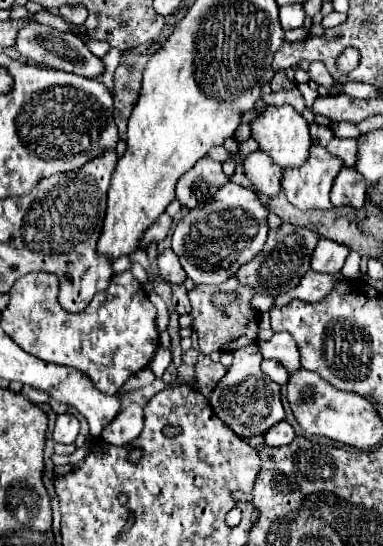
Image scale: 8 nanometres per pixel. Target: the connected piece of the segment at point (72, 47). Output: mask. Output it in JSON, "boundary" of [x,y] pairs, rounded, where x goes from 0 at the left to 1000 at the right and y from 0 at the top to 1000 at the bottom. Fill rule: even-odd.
{"boundary":[[[78,40],[68,44],[63,51],[47,55],[47,70],[42,70],[42,92],[99,114],[99,117],[115,117],[115,121],[131,121],[141,128],[162,128],[162,132],[188,132],[188,136],[204,136],[204,139],[219,139],[219,143],[235,143],[235,147],[256,147],[266,143],[266,136],[277,132],[277,121],[272,121],[272,110],[245,103],[219,81],[209,70],[178,62],[178,59],[157,59],[146,51],[131,51],[131,48],[115,48],[115,44],[99,44],[99,40]]]}

